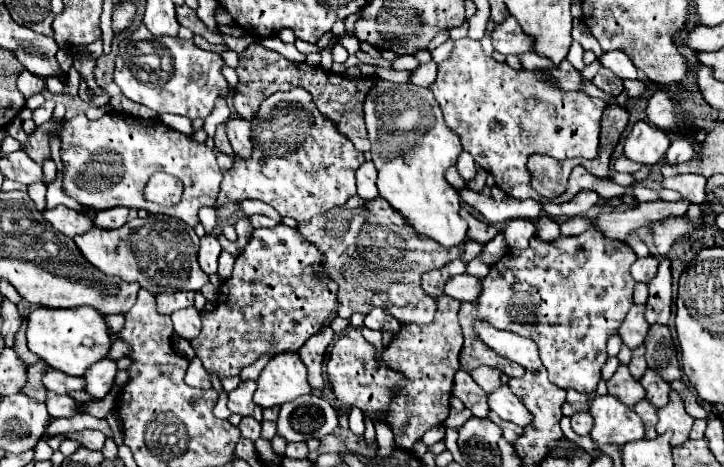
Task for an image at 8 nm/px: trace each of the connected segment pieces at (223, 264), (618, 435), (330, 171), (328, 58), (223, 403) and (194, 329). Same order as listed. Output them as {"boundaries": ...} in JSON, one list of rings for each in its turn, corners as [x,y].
{"boundaries":[[[[223,250],[221,256],[219,256],[219,270],[217,270],[219,278],[227,280],[227,278],[231,276],[231,272],[233,272],[233,262],[235,262],[235,256],[231,256],[229,252]]],[[[597,396],[591,402],[589,412],[593,416],[589,436],[601,446],[625,446],[627,442],[645,438],[645,428],[639,416],[635,416],[635,412],[631,412],[625,404],[619,404],[619,400],[613,400],[613,396]]],[[[297,88],[269,96],[257,118],[251,120],[251,130],[255,136],[253,156],[251,160],[235,158],[233,168],[225,172],[215,210],[229,202],[261,200],[281,216],[307,222],[333,206],[343,206],[357,194],[355,170],[365,158],[329,120],[319,116],[309,92]]],[[[331,34],[331,42],[327,44],[327,48],[321,52],[321,68],[323,70],[331,70],[331,64],[333,64],[333,56],[331,56],[331,48],[335,46],[335,42],[337,42],[337,34]]],[[[219,392],[219,400],[217,400],[213,412],[217,418],[223,418],[223,420],[227,420],[231,416],[231,412],[227,412],[227,392]]],[[[193,306],[185,308],[183,312],[175,312],[175,316],[171,316],[171,320],[173,320],[175,332],[185,340],[193,340],[201,332],[201,318]]]]}

